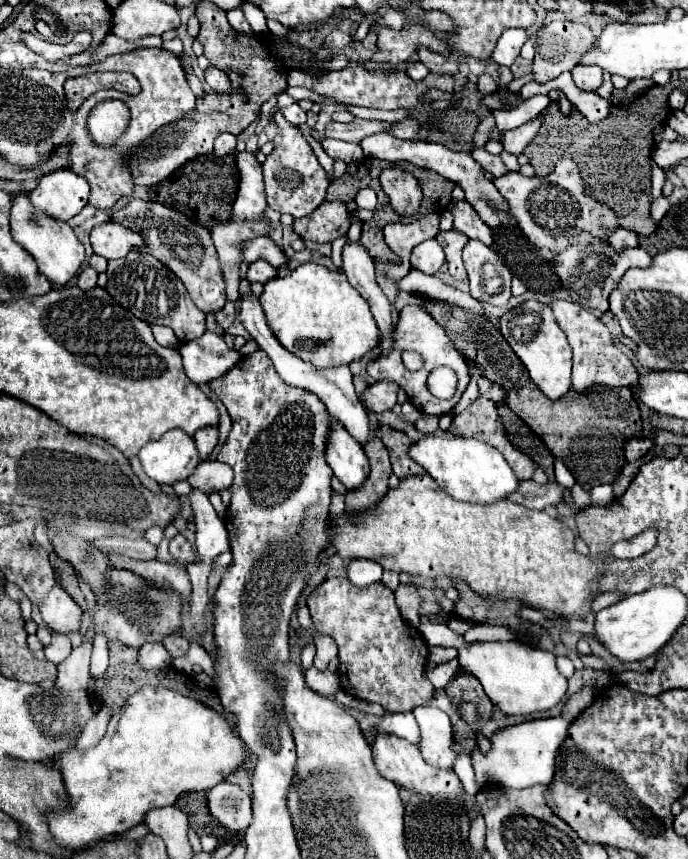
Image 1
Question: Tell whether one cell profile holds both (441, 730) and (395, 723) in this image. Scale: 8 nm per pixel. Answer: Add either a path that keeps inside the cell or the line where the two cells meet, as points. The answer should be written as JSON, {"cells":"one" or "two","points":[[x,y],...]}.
{"cells":"two","points":[[411,711],[411,713],[415,716],[417,727],[419,727],[420,729],[421,742],[419,745]]}

